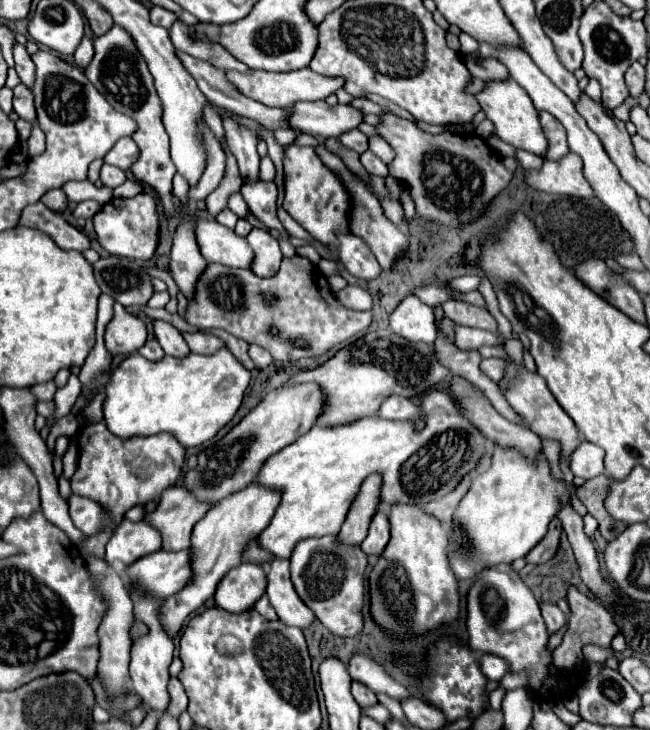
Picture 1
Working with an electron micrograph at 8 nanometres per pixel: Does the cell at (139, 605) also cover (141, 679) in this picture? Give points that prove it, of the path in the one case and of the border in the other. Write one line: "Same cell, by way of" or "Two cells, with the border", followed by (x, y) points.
Same cell, by way of (155, 632), (139, 666)

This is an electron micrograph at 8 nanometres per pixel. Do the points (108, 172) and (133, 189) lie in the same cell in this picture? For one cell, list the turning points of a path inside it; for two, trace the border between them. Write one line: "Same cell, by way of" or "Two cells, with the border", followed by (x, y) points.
Two cells, with the border (112, 189), (124, 184), (124, 182), (126, 182), (129, 176)

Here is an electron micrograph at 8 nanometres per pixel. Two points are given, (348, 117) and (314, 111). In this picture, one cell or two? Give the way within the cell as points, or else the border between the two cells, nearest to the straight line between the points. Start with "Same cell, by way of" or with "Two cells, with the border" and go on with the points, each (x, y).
Same cell, by way of (342, 122), (329, 117)

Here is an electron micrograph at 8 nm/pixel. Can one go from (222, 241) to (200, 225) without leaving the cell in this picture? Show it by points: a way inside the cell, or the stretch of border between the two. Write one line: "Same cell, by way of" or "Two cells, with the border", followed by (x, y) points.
Same cell, by way of (212, 232)

